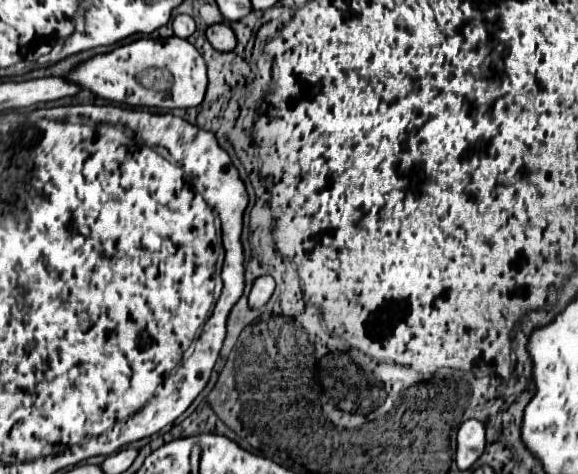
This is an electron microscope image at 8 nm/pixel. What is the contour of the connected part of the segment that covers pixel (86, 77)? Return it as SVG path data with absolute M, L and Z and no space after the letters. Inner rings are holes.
M139 38L133 40L125 46L117 46L111 52L105 54L95 54L93 58L77 64L75 68L71 68L71 72L67 74L67 82L77 84L83 90L93 92L99 98L105 98L109 102L117 102L117 104L125 104L125 106L133 106L133 108L191 108L191 106L199 106L203 102L205 96L205 88L207 88L207 68L205 68L205 60L203 56L197 52L197 48L183 38ZM145 68L167 68L173 74L173 86L165 92L157 92L157 90L147 90L141 88L141 84L137 82L137 74L143 72Z

